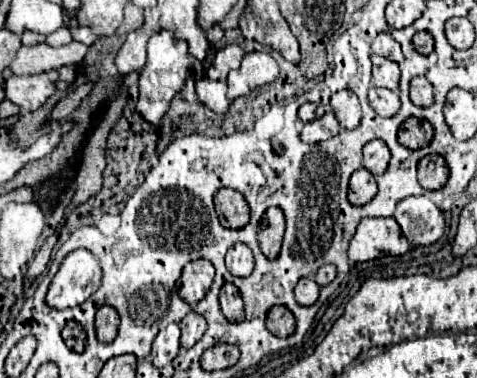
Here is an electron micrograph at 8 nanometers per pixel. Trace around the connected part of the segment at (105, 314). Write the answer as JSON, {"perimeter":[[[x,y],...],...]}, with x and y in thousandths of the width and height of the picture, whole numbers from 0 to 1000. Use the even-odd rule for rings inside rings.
{"perimeter":[[[212,810],[199,831],[199,873],[212,905],[237,905],[249,868],[249,831],[237,810]]]}

